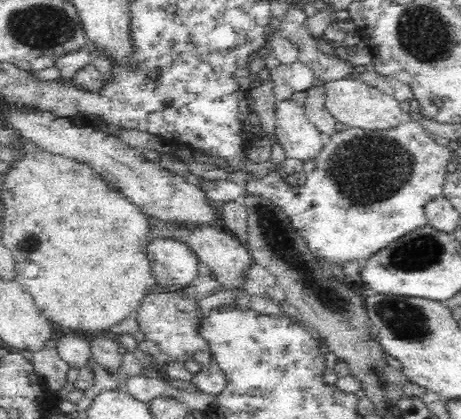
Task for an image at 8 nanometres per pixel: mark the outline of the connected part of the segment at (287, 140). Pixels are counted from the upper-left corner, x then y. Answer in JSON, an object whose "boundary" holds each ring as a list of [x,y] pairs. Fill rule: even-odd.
{"boundary":[[[292,99],[276,105],[276,136],[286,152],[286,159],[316,159],[326,138],[305,116],[305,108]]]}

